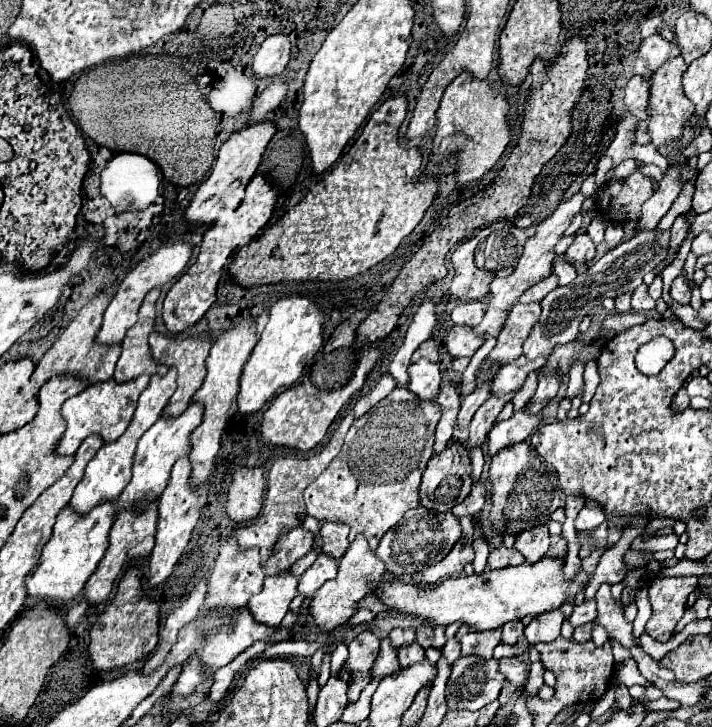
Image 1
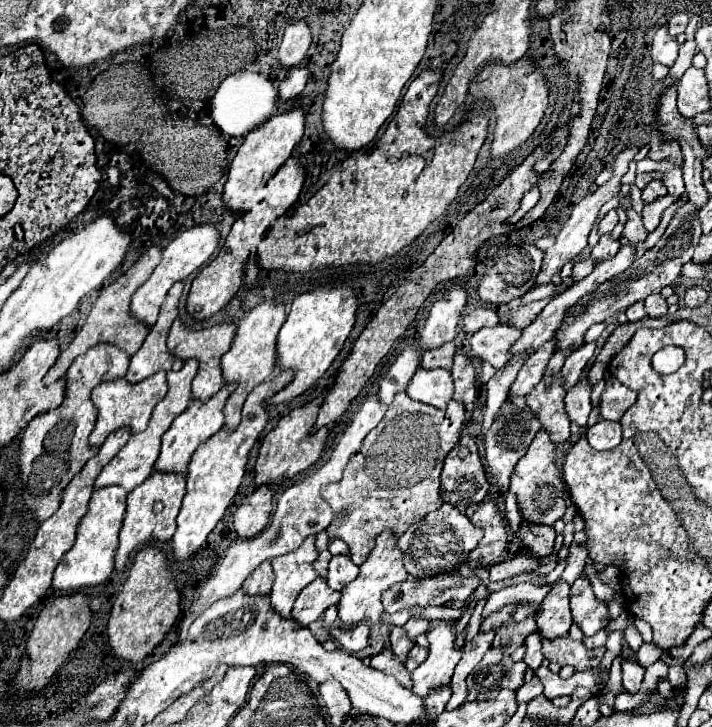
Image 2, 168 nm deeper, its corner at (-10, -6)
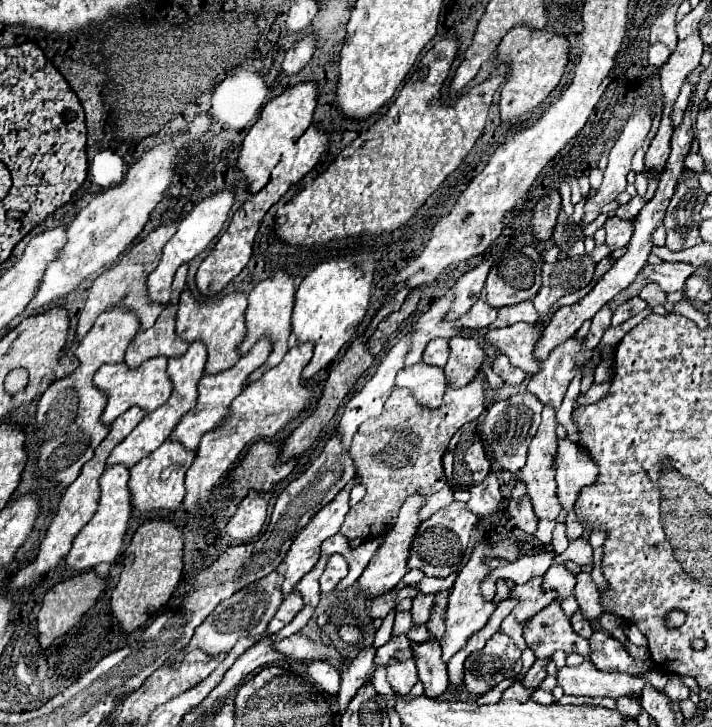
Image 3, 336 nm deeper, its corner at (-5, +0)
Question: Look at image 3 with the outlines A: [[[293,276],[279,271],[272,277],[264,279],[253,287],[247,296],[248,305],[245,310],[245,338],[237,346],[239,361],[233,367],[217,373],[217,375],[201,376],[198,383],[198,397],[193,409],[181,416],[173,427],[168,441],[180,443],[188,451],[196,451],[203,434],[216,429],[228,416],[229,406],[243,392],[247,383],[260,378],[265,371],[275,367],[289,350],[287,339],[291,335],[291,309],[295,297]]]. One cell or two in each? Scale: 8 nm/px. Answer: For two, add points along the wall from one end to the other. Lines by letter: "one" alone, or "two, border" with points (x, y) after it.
A: two, border (240, 357), (262, 337), (270, 346), (264, 361), (247, 376), (247, 382)

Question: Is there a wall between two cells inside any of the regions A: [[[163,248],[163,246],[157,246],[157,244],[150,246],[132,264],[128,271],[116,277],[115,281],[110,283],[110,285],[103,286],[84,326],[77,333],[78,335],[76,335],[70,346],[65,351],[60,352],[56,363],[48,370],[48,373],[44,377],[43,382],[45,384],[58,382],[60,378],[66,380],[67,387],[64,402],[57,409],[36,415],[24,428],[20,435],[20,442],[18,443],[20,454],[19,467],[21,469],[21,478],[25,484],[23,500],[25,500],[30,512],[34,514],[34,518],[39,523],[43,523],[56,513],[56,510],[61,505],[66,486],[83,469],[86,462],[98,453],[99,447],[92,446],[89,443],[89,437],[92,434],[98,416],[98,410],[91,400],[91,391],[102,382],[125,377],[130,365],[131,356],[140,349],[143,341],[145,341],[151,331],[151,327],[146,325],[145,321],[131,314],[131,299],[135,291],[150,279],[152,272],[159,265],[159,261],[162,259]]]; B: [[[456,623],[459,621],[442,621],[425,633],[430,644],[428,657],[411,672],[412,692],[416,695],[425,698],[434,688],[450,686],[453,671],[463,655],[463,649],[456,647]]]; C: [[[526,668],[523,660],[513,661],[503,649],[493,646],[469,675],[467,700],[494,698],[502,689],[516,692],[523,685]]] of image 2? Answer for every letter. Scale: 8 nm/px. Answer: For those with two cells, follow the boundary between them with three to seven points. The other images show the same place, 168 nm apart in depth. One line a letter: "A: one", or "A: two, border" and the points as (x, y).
A: two, border (130, 356), (112, 342), (100, 341), (80, 354), (69, 365), (63, 377)
B: one
C: one

